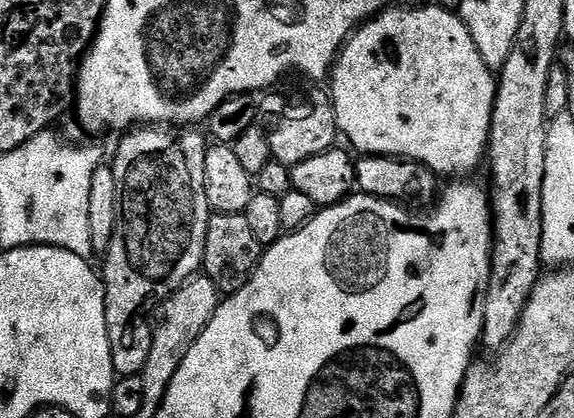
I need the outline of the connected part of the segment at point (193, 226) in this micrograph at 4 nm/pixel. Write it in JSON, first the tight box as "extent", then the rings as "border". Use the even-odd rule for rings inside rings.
{"extent":[103,125,210,376],"border":[[[141,125],[130,130],[124,136],[125,140],[117,147],[117,156],[111,160],[111,166],[115,173],[115,185],[117,186],[117,224],[115,233],[111,237],[111,245],[104,252],[105,271],[103,270],[103,282],[105,284],[105,316],[107,317],[107,337],[111,341],[111,361],[113,370],[118,376],[140,375],[147,365],[147,357],[151,354],[151,341],[153,340],[153,323],[151,316],[165,302],[166,297],[175,293],[188,279],[194,278],[202,270],[205,261],[205,242],[207,241],[207,225],[209,224],[210,210],[207,201],[207,189],[205,188],[205,153],[207,150],[206,136],[200,135],[200,130],[189,125]]]}

